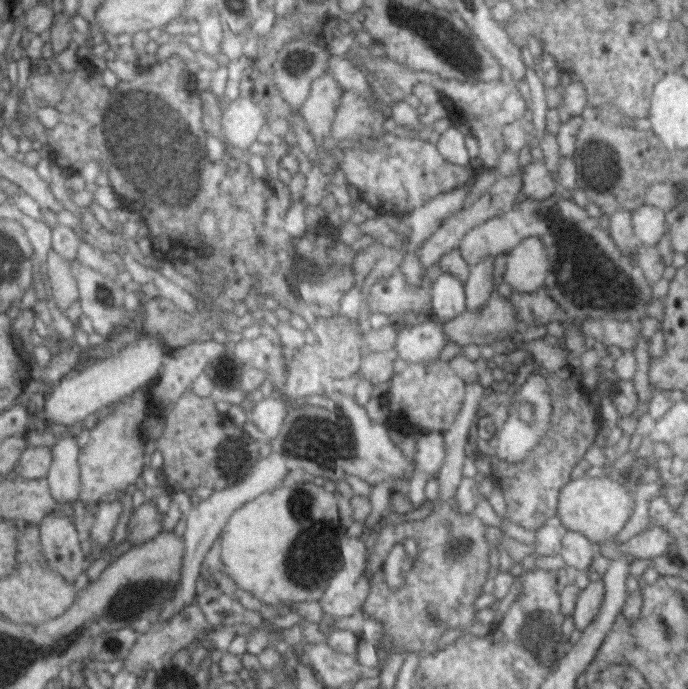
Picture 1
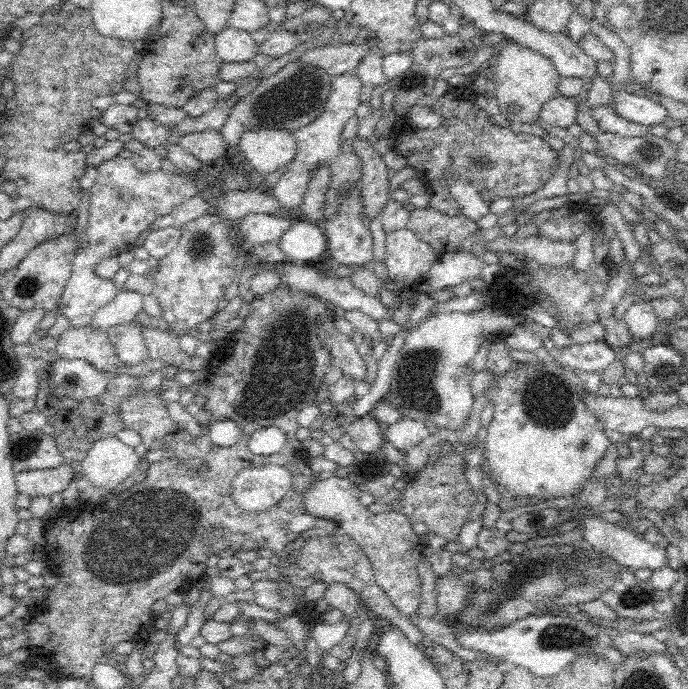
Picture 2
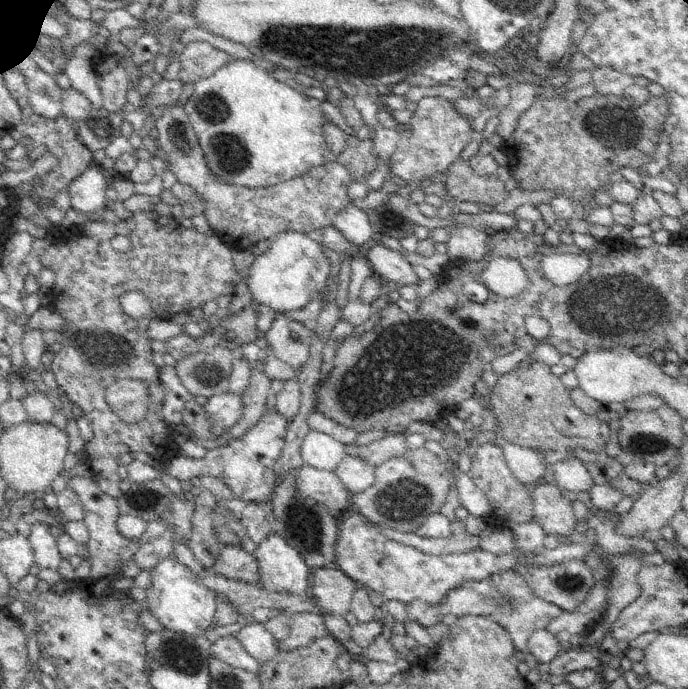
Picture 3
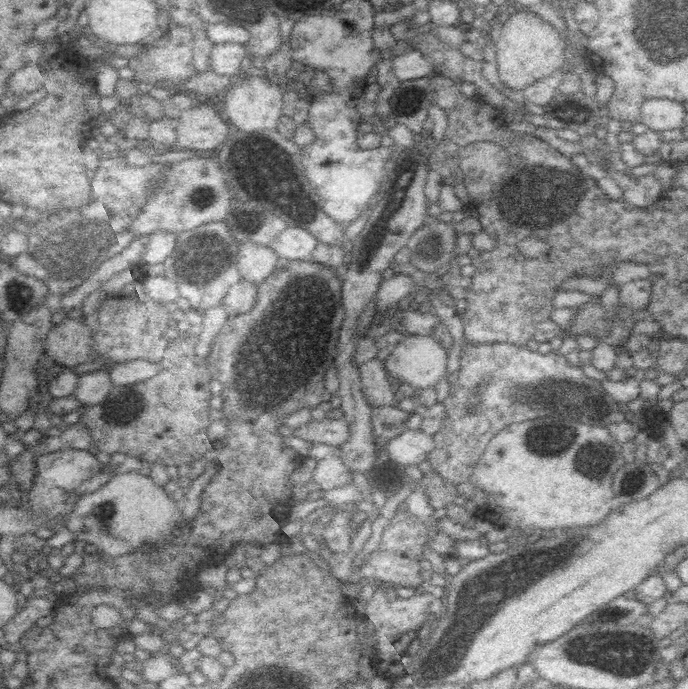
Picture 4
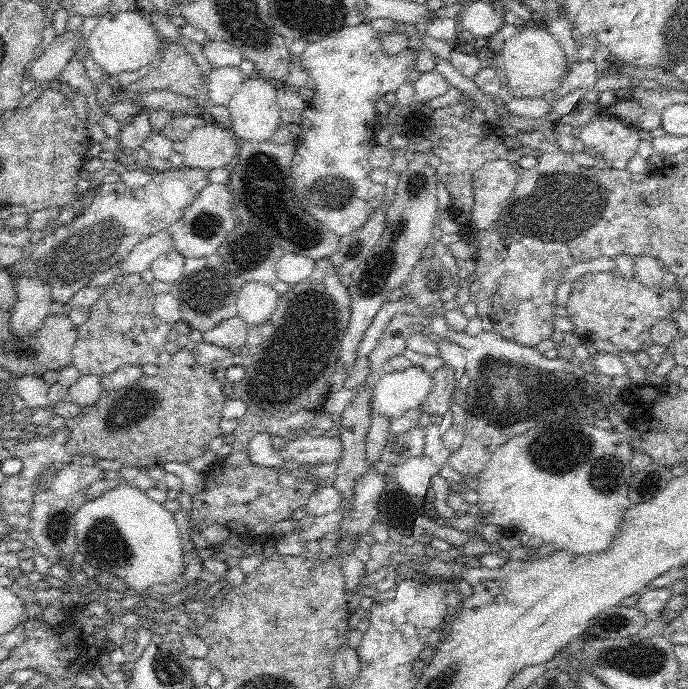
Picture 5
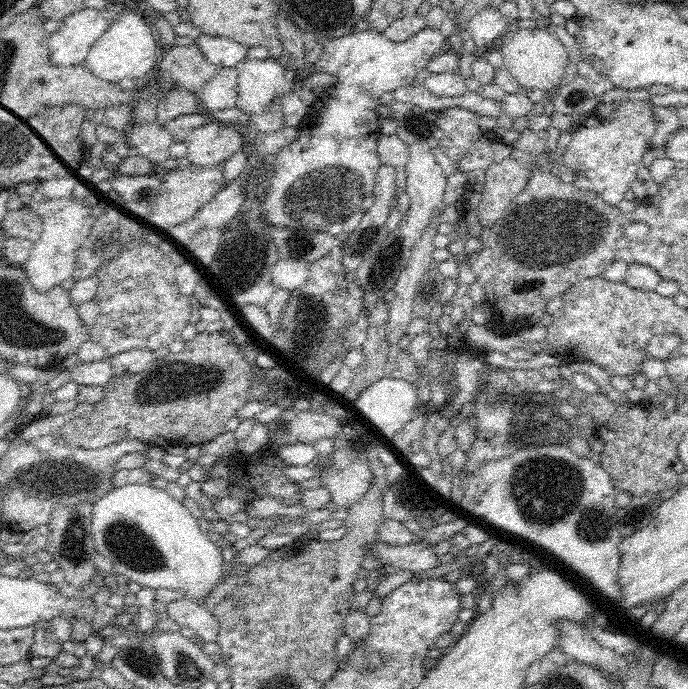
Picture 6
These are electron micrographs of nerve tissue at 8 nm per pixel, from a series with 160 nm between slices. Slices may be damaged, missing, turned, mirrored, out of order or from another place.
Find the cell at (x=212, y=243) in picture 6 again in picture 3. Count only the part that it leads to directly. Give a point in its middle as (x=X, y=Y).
(x=367, y=553)

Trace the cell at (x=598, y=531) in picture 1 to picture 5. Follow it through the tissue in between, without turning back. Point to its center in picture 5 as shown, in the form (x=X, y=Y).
(x=535, y=62)

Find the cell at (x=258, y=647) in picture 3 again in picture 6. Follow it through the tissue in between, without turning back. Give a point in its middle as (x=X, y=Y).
(x=220, y=95)

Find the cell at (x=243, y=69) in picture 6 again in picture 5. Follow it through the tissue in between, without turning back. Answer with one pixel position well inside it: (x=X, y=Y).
(x=255, y=114)

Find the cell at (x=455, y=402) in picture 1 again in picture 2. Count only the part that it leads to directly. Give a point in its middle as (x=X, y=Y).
(x=407, y=256)

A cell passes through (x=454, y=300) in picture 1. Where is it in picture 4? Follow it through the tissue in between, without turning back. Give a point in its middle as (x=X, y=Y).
(x=295, y=244)

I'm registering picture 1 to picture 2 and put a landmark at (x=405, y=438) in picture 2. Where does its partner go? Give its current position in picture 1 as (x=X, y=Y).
(x=254, y=417)

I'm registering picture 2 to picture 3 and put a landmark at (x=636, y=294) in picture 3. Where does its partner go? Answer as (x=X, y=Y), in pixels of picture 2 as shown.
(x=141, y=561)

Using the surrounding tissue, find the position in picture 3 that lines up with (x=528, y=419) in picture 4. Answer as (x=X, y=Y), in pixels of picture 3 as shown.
(x=243, y=165)

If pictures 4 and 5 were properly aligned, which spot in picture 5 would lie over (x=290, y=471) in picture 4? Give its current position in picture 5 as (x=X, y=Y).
(x=291, y=489)

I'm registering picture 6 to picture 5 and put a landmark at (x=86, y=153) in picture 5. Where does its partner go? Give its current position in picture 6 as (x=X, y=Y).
(x=83, y=152)

